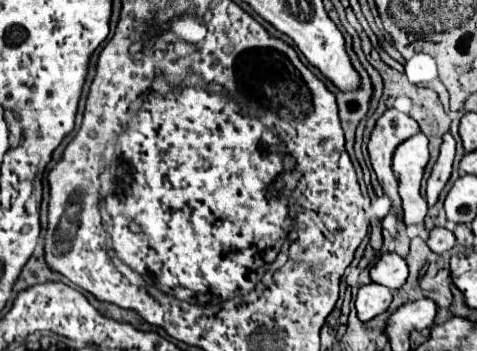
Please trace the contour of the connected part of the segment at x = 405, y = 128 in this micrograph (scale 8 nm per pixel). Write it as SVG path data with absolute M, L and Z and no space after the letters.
M387 109L379 119L369 139L369 159L377 173L377 179L385 191L385 195L393 201L393 205L401 211L401 197L397 193L397 179L391 169L391 157L397 145L413 135L417 135L421 129L417 121L405 113L399 113L397 109Z

